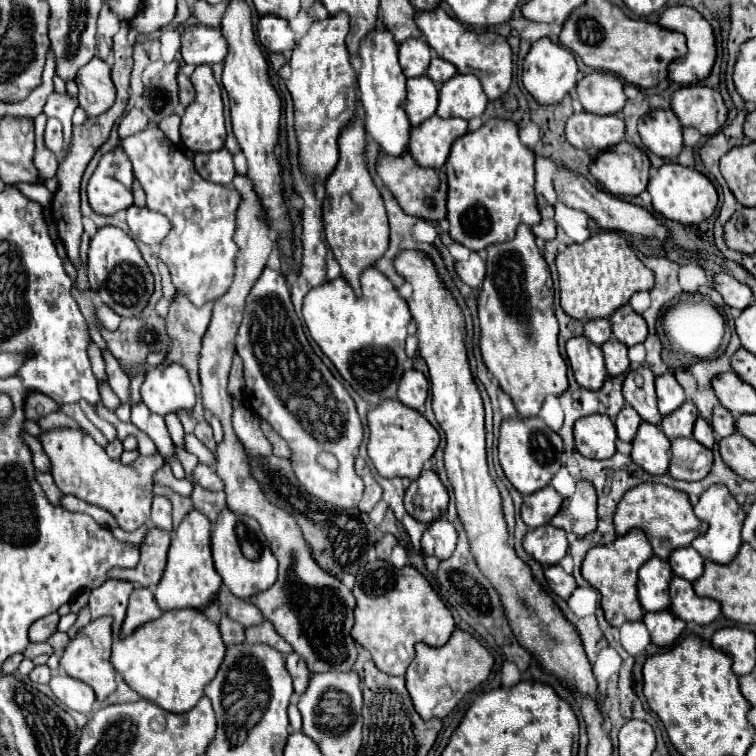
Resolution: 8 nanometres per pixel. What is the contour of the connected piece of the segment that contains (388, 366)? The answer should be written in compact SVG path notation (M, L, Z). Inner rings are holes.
M376 266L362 272L362 296L356 296L340 276L312 288L304 298L302 314L312 340L366 402L376 406L382 400L396 398L406 362L406 326L412 316L408 302L400 298L394 284Z

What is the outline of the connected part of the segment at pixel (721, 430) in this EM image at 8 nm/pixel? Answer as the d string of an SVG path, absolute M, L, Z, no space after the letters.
M718 406L714 410L714 422L712 422L712 428L716 430L716 434L720 438L728 438L732 434L736 434L736 420L732 416L730 410L724 410L724 406Z

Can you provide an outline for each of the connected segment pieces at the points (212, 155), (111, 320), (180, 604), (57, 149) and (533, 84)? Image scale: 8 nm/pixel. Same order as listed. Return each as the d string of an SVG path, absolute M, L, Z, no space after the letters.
M226 148L216 152L198 152L194 156L194 166L204 180L216 184L232 184L232 178L236 174L232 154Z
M100 304L100 306L98 306L96 316L98 316L98 318L100 318L100 322L104 324L104 328L108 328L108 330L116 330L116 328L118 328L118 324L120 324L120 320L122 320L114 310L110 310L110 308L108 308L108 306L104 306L104 304Z
M192 510L182 520L182 524L178 526L172 538L168 550L168 564L162 580L154 590L154 598L164 612L174 608L194 608L204 612L210 604L214 604L220 588L222 588L222 578L214 570L212 552L210 552L210 522L204 514Z
M48 118L44 140L46 140L46 146L48 146L54 154L60 154L60 152L62 152L62 146L64 146L64 134L62 134L62 124L60 124L60 120Z
M540 38L532 42L530 52L526 54L524 64L522 64L522 82L526 90L534 96L534 100L540 104L560 102L576 86L576 74L578 74L578 66L572 52L552 42L550 38Z

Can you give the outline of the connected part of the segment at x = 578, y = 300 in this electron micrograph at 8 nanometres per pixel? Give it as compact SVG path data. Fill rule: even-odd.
M606 230L594 234L582 244L570 244L564 252L556 256L556 268L560 280L562 310L576 320L590 320L584 326L584 336L588 336L596 346L602 346L606 342L602 346L602 352L608 374L612 378L626 374L630 368L626 346L640 344L648 336L648 326L644 318L638 312L634 312L632 306L626 302L632 298L632 294L640 290L652 290L654 286L652 270L642 264L642 260L636 256L636 252L632 250L632 246L626 242L624 236ZM596 318L610 318L610 320L596 320ZM612 332L618 340L612 338Z

